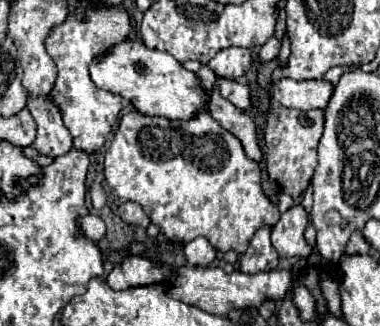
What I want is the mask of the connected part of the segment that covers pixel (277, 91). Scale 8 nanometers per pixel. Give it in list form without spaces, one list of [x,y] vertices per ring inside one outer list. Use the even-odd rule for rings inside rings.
[[[282,78],[270,84],[272,100],[284,108],[296,110],[312,110],[312,108],[326,108],[332,96],[332,84],[326,80],[292,80]]]

